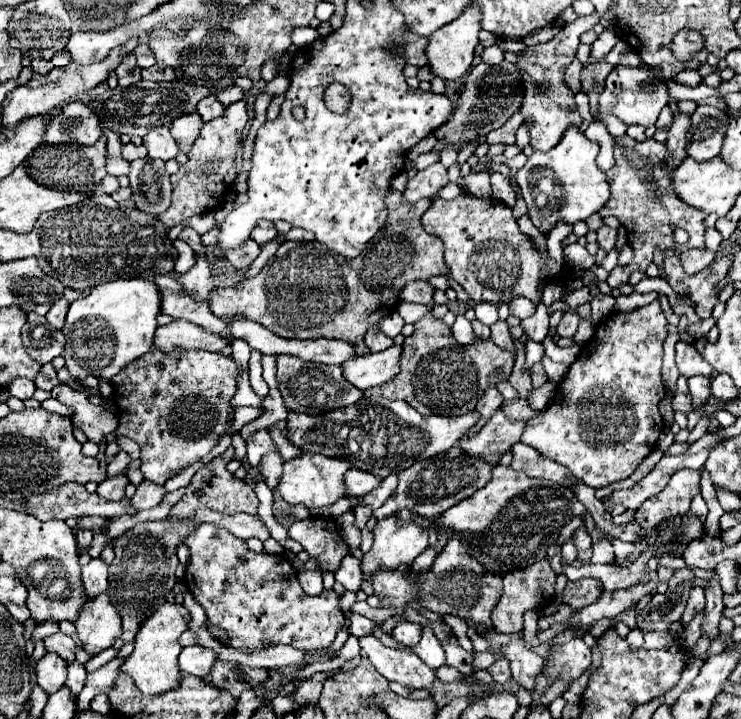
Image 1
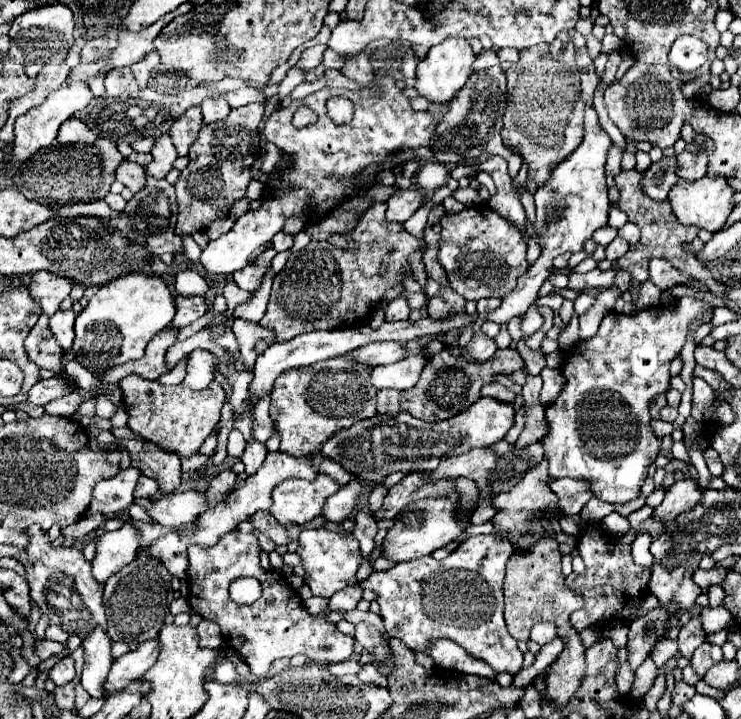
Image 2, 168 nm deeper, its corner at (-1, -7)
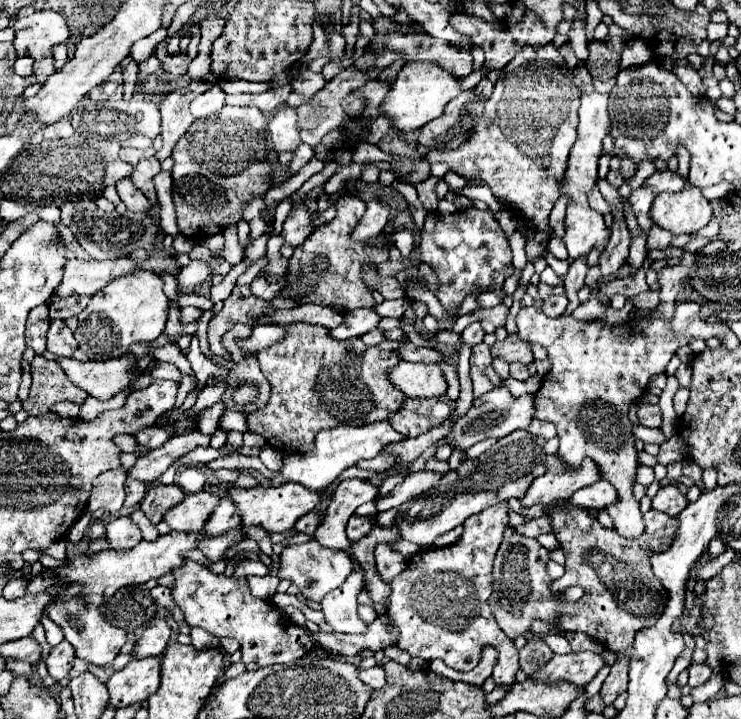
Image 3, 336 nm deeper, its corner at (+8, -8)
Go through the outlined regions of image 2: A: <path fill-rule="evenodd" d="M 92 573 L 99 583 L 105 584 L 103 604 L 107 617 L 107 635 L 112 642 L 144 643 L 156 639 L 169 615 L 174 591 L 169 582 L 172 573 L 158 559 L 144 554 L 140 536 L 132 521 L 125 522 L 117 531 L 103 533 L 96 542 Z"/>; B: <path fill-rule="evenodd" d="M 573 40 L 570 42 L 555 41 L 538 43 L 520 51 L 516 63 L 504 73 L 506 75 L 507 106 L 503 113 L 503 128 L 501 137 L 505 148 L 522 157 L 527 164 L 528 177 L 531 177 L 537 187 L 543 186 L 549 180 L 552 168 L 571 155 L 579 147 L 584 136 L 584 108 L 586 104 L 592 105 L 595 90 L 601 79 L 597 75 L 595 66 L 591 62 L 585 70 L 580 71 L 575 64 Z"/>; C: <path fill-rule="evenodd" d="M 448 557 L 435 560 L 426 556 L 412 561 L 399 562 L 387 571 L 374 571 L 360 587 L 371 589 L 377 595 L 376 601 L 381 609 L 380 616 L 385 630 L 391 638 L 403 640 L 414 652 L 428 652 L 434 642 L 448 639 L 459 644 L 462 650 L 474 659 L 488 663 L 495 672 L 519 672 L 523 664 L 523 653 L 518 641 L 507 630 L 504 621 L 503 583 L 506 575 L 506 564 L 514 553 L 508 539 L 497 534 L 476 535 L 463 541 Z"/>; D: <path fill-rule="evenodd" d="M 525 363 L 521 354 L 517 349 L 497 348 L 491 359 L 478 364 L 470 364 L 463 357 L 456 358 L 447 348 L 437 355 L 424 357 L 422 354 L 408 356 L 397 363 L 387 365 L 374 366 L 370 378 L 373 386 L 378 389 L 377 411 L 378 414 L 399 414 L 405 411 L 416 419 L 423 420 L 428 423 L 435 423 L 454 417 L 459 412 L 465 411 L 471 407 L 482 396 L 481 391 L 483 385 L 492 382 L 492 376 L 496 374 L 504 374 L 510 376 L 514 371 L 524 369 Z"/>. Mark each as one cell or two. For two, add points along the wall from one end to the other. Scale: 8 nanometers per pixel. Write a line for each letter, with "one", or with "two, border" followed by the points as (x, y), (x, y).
A: two, border (141, 550), (131, 562), (115, 572), (105, 583)
B: two, border (581, 71), (579, 74), (580, 98), (586, 103)
C: one
D: two, border (428, 358), (418, 380), (410, 388), (404, 390), (380, 388), (378, 390)

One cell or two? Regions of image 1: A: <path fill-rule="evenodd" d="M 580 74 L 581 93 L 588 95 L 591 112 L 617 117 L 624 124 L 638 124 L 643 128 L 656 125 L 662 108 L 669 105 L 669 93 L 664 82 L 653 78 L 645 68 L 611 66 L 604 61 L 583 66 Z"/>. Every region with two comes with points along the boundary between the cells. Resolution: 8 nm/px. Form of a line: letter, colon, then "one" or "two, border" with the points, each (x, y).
A: two, border (613, 67), (603, 81), (603, 86), (597, 100), (599, 112)

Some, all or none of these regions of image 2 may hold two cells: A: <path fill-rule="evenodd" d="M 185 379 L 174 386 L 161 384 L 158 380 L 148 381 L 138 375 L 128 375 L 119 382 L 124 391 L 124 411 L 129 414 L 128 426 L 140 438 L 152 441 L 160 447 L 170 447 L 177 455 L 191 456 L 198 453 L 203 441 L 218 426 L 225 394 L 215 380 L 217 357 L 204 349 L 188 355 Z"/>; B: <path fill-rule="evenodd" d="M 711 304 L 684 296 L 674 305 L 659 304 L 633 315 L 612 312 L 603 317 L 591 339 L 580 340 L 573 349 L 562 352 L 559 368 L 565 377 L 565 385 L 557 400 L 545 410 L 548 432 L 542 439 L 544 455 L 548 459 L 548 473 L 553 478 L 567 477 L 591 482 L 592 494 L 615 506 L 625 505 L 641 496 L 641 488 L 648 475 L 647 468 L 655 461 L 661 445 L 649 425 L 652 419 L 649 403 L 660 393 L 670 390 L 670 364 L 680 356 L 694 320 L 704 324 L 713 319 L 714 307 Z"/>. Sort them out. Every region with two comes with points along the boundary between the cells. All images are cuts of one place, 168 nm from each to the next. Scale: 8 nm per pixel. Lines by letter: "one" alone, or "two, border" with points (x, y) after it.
A: two, border (214, 380), (200, 390), (181, 384)
B: one

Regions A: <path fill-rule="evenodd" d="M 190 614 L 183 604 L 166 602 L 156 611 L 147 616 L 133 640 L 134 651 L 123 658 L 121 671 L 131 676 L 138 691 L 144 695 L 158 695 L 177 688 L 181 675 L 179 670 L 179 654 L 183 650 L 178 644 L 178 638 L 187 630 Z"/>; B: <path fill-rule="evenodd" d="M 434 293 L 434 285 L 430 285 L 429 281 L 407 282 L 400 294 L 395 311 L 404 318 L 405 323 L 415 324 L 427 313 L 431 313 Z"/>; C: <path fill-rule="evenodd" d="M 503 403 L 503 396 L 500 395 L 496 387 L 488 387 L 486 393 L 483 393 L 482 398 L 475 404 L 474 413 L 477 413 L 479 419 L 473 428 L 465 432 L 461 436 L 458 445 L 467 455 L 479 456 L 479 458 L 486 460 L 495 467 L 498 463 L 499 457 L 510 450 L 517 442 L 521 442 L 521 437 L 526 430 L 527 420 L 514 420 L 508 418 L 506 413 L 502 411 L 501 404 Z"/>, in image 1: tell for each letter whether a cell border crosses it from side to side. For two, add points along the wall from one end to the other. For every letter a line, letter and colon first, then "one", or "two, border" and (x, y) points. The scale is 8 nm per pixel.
A: one
B: two, border (398, 301), (404, 300), (419, 304), (429, 304), (431, 306)
C: two, border (501, 407), (474, 435), (461, 439)

